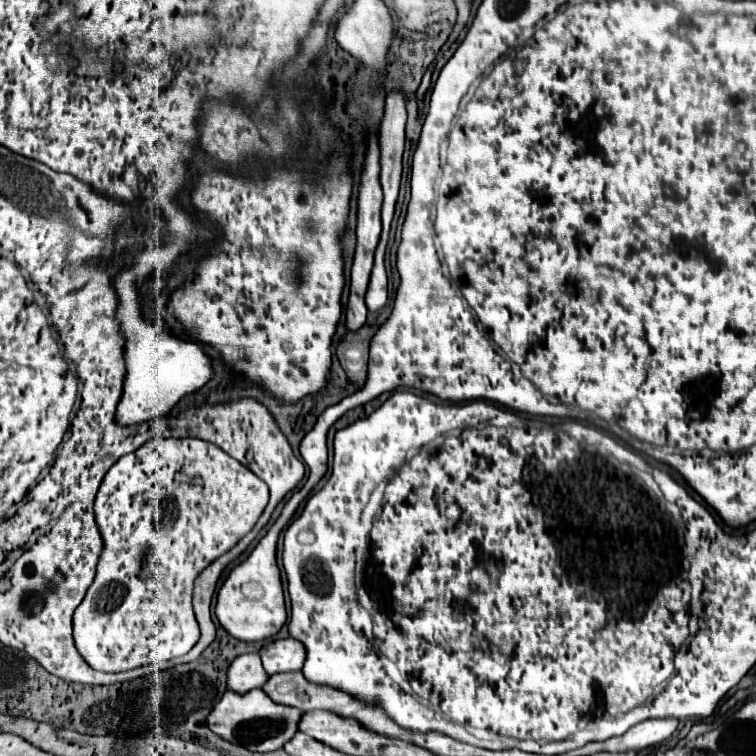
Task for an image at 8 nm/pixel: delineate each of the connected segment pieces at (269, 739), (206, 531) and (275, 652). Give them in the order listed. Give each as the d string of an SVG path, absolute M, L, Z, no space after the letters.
M251 689L245 695L225 691L221 701L215 705L211 715L207 717L207 727L215 735L219 735L221 739L233 745L247 747L249 751L257 751L257 753L269 753L269 751L281 749L297 733L297 723L301 715L303 711L271 703L271 699L261 689Z
M157 435L157 437L149 439L135 453L127 453L123 459L119 459L119 463L115 463L107 471L107 475L105 475L105 479L103 479L103 483L99 487L99 493L95 497L95 519L97 519L99 531L103 535L105 547L103 547L103 553L99 557L99 567L97 567L95 581L87 589L85 599L75 609L75 615L73 615L73 639L75 639L75 647L77 647L79 655L95 671L105 671L105 673L121 673L121 671L129 671L129 669L135 669L135 667L141 667L141 665L163 663L163 661L169 661L169 659L185 655L199 639L199 627L197 627L197 621L195 621L195 615L193 615L193 607L191 607L191 589L193 589L195 577L211 561L215 561L219 555L229 551L243 535L247 535L251 531L251 527L257 523L259 515L263 513L267 501L269 501L269 489L255 473L251 473L245 465L241 465L239 461L229 457L217 445L207 443L207 441L199 441L199 439L193 439L193 437L187 437L187 439L165 439L165 437Z
M291 637L275 639L267 645L263 645L259 655L261 655L263 669L267 671L267 675L301 671L303 661L305 661L305 647Z

